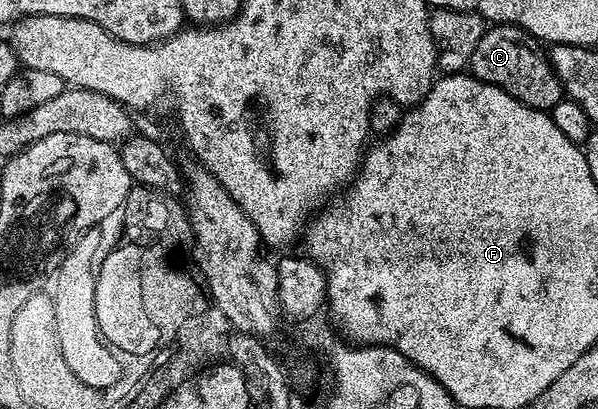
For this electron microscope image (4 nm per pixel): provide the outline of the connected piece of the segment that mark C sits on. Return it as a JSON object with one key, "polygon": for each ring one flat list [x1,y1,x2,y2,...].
{"polygon":[[492,25,485,30,482,41,478,41,474,48,474,57,470,64,470,74,476,79,486,81,490,85,498,85,506,93,513,95,518,101,530,105,539,111,551,112,554,105,558,105,561,99,565,98,564,86,560,84,560,79,554,73,547,54,539,46,530,42,529,36,518,27,511,25]]}

